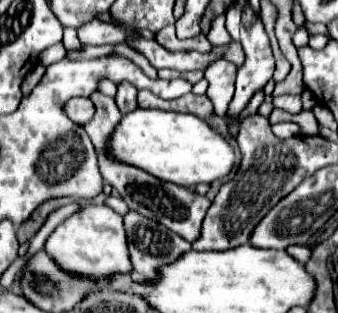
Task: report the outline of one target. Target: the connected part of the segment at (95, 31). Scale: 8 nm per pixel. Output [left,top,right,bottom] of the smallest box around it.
[77,20,125,46]

